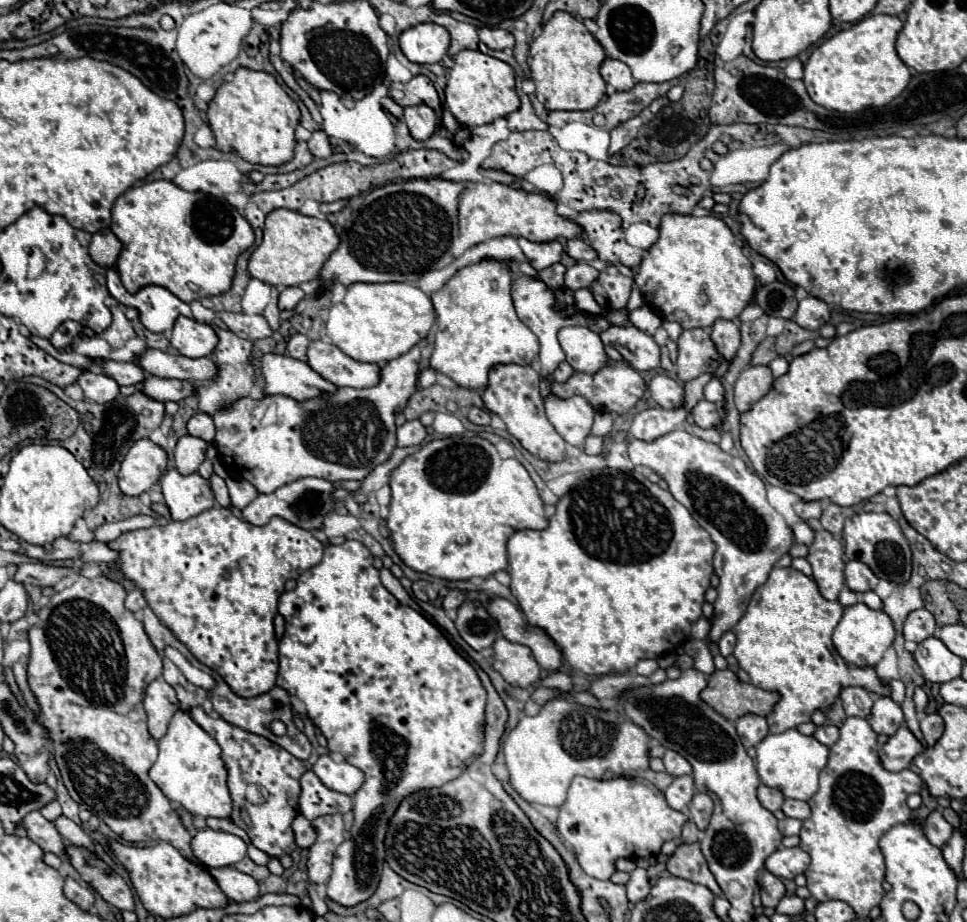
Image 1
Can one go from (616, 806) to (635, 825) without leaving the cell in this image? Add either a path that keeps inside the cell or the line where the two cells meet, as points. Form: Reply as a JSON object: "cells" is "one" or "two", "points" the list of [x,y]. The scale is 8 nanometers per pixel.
{"cells":"one","points":[[626,814]]}

